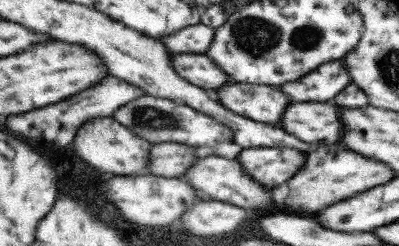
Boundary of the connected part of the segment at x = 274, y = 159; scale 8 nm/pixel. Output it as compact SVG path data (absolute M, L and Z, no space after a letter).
M291 147L243 148L236 159L250 177L268 189L291 180L306 163L304 155Z

